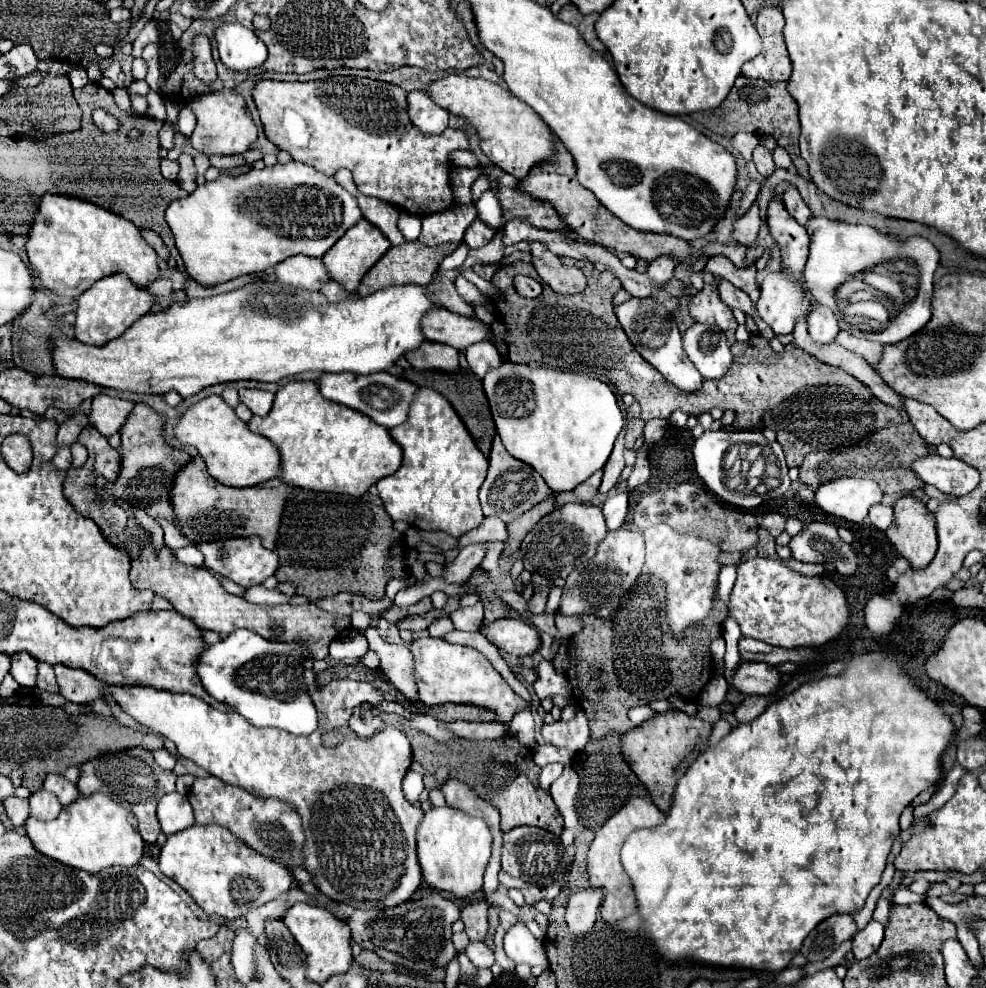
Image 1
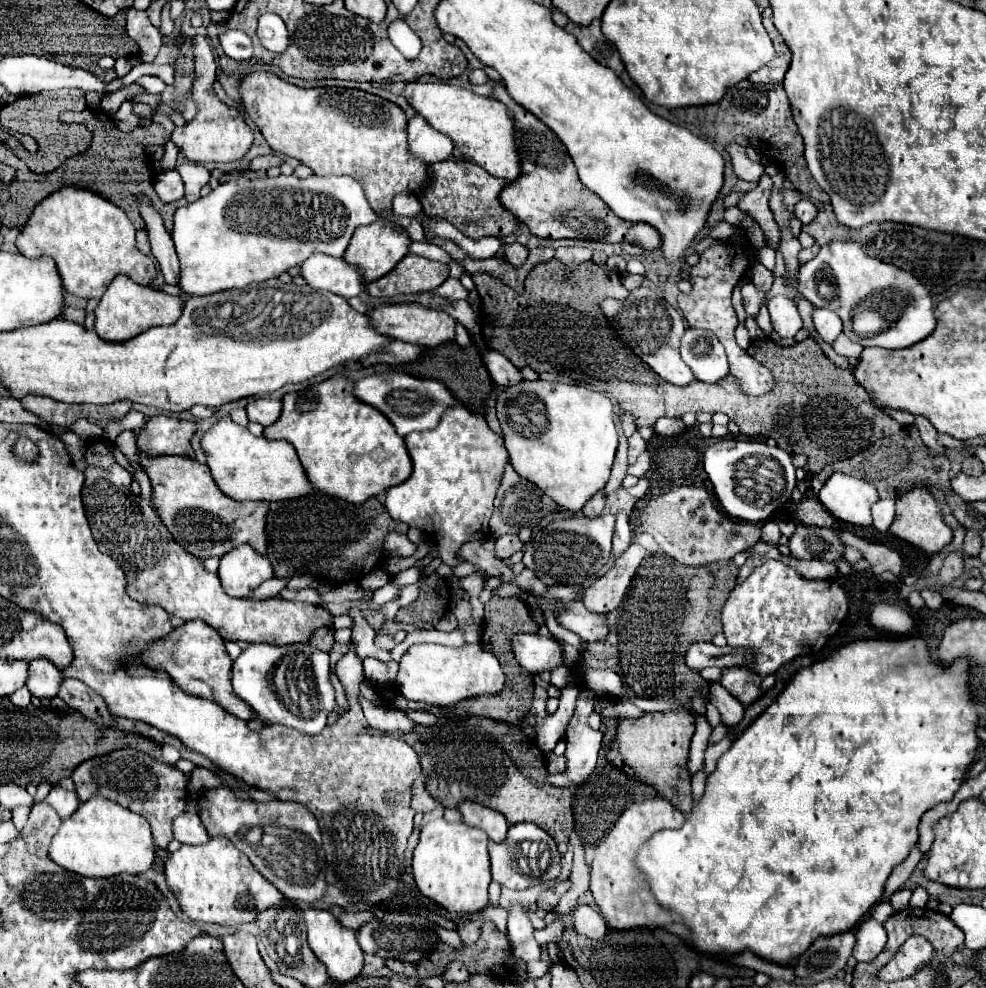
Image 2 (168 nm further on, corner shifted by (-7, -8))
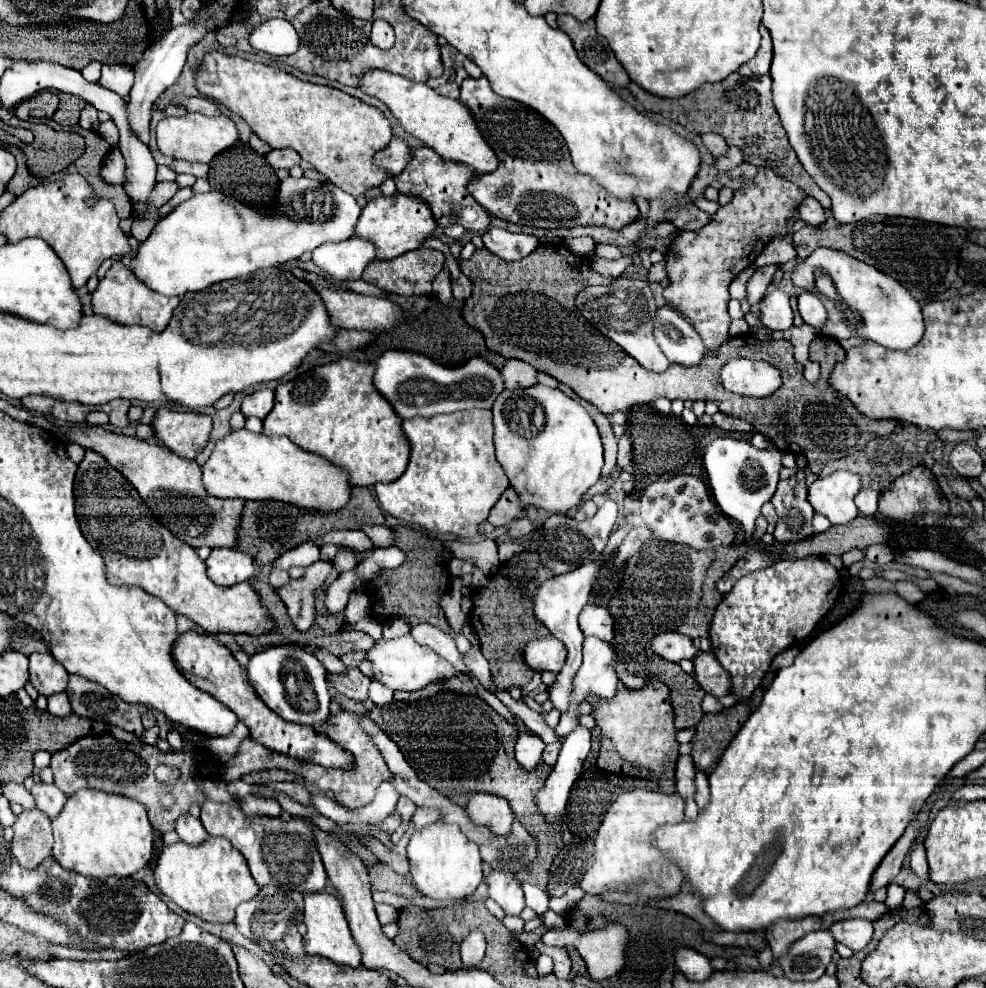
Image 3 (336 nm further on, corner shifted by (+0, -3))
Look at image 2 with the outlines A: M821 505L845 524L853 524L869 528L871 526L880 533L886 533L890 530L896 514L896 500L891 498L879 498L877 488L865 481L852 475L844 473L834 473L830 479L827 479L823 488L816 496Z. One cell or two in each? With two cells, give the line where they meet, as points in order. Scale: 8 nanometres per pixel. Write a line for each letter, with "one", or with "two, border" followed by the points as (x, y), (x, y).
A: two, border (879, 498), (870, 507), (872, 525)

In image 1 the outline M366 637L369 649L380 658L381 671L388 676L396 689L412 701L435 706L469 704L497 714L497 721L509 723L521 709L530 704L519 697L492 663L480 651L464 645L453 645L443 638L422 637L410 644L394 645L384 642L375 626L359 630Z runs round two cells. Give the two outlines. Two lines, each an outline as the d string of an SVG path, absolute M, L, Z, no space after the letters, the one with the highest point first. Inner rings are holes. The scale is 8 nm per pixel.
M375 626L359 630L359 633L366 637L369 649L377 653L380 658L379 669L388 676L396 689L408 699L419 701L416 680L413 678L413 658L408 644L384 642Z
M422 637L408 644L413 658L413 678L417 685L417 698L429 706L469 704L497 714L497 721L509 723L521 709L530 704L519 697L492 663L480 651L464 645L453 645L443 638Z

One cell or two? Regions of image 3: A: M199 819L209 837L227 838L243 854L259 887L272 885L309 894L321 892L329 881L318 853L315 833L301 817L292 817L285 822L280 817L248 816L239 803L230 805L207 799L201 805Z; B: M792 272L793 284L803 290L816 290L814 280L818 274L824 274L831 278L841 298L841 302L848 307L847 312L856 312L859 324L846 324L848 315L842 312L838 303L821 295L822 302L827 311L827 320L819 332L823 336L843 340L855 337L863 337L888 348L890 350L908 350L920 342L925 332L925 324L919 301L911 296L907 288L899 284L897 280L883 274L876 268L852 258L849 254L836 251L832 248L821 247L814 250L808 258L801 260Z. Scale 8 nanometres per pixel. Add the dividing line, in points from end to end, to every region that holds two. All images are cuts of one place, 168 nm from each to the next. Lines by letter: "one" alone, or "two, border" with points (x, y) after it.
A: one
B: one

